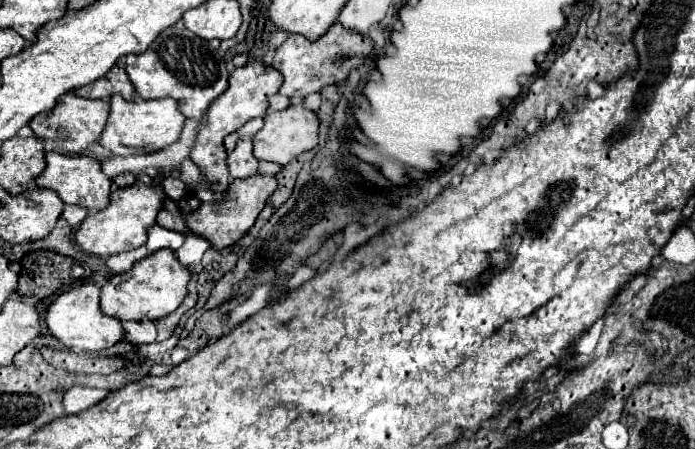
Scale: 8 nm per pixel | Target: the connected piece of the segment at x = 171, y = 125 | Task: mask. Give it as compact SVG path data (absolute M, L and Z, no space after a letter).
M119 95L111 97L111 115L107 127L101 135L101 145L113 151L113 155L129 157L129 155L143 155L155 153L167 145L173 145L183 129L185 117L179 113L179 105L171 99L157 99L157 101L127 101Z

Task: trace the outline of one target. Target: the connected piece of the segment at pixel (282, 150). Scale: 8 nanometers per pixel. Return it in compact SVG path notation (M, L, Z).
M291 105L281 113L273 113L265 117L265 125L261 131L255 133L255 157L263 161L273 161L279 165L287 165L297 155L315 149L319 141L319 117L315 111L305 109L303 105Z

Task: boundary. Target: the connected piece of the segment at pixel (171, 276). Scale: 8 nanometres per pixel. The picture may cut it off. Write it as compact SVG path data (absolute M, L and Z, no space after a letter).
M157 251L137 261L129 271L115 275L107 281L107 285L101 289L101 311L121 321L163 319L183 303L189 281L191 271L185 265L179 265L179 261L175 261L175 251Z

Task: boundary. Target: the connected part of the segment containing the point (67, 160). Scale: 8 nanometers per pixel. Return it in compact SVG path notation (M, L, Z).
M49 151L45 155L45 161L47 161L45 171L35 179L39 187L55 191L63 199L63 203L75 203L75 205L87 207L89 211L101 211L109 205L111 179L101 171L101 163L95 157L89 157L89 155L67 157L57 151Z

